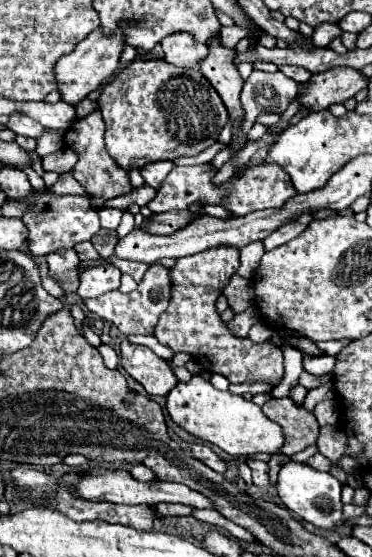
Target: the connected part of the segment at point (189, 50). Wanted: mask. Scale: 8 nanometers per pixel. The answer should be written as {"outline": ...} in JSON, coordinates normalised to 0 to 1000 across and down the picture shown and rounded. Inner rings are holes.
{"outline":[[[503,59],[449,63],[433,74],[433,84],[444,95],[444,110],[492,124],[519,124],[556,99],[556,84],[546,77],[524,77]]]}

